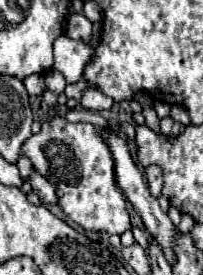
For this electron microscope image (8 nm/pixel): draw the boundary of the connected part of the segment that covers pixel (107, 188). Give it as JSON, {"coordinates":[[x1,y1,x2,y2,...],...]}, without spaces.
{"coordinates":[[62,117,44,121,42,131,22,145,22,153,32,161,34,171,54,185,58,205,74,223,90,231,118,235,130,229,126,197,116,185,112,151,92,123,70,123]]}

